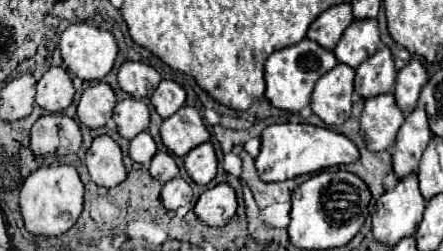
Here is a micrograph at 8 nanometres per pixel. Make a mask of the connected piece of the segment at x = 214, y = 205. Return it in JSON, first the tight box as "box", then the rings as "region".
{"box":[195,183,237,227],"region":[[[229,183],[209,187],[197,201],[195,213],[199,221],[211,227],[223,227],[237,211],[237,195]]]}

